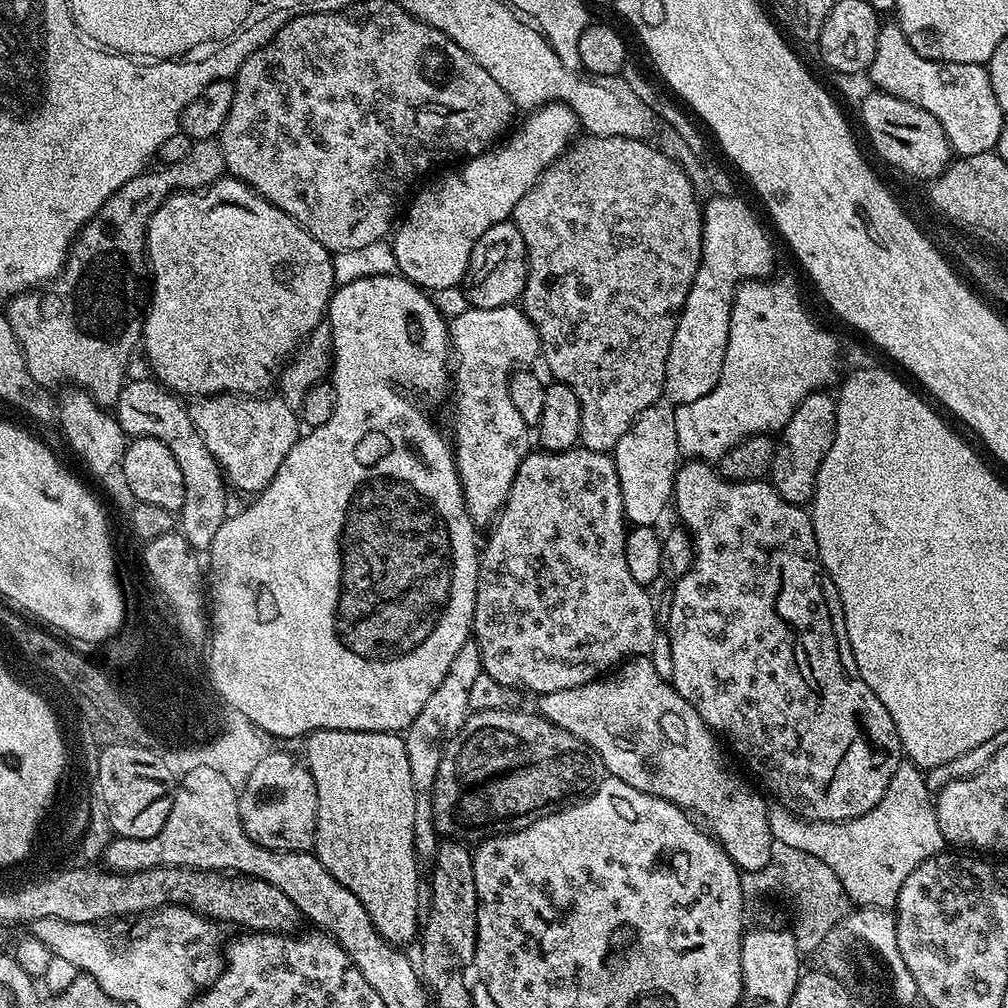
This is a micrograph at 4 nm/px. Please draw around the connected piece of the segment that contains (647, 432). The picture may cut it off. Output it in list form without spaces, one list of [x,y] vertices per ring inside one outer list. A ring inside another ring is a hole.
[[[668,401],[652,403],[638,416],[634,426],[622,434],[613,449],[612,457],[622,489],[625,519],[635,527],[657,525],[667,506],[669,509],[673,482],[682,456],[675,429],[675,413],[675,405]]]

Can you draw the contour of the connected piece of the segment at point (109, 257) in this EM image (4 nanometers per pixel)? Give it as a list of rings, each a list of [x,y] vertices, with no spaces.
[[[219,139],[198,140],[193,143],[190,154],[186,154],[186,158],[182,158],[173,164],[164,164],[160,166],[157,172],[153,170],[145,170],[140,175],[130,178],[130,182],[126,182],[126,186],[122,186],[117,192],[111,196],[98,210],[98,214],[94,214],[94,218],[88,220],[85,228],[80,229],[76,234],[72,247],[68,249],[68,256],[64,260],[64,267],[60,272],[52,277],[51,281],[43,286],[33,286],[26,292],[20,292],[17,296],[13,296],[6,304],[6,315],[8,322],[14,334],[18,338],[20,348],[24,352],[24,357],[28,363],[30,374],[34,378],[34,382],[41,386],[52,386],[48,384],[68,384],[64,386],[75,386],[77,389],[83,390],[100,405],[101,408],[111,409],[118,402],[120,391],[123,390],[128,372],[128,359],[132,356],[132,351],[137,351],[138,345],[142,340],[142,329],[144,326],[144,312],[142,311],[142,300],[140,304],[140,291],[146,288],[146,273],[149,271],[146,253],[146,238],[148,237],[148,223],[154,214],[154,210],[158,210],[158,206],[162,206],[162,202],[166,202],[166,198],[171,196],[177,190],[195,190],[197,188],[207,188],[209,184],[213,184],[216,180],[221,179],[225,175],[224,155],[222,154],[222,146]]]

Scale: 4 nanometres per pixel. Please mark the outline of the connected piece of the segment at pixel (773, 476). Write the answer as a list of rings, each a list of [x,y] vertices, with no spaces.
[[[821,390],[811,392],[794,410],[794,414],[786,422],[786,426],[780,429],[776,440],[776,453],[772,459],[772,471],[770,473],[770,483],[786,498],[786,502],[807,505],[816,492],[816,475],[834,442],[834,430],[836,429],[836,396],[827,391]]]

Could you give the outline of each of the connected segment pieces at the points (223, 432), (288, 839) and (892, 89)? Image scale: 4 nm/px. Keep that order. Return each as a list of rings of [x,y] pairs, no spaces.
[[[221,394],[196,398],[187,405],[206,450],[210,450],[212,457],[218,461],[225,481],[235,491],[237,488],[240,492],[251,494],[263,492],[302,434],[299,415],[293,405],[282,396],[270,397],[268,394]]]
[[[285,751],[272,753],[259,763],[247,779],[240,797],[240,817],[246,834],[256,844],[263,848],[274,849],[279,852],[307,852],[315,847],[317,828],[317,788],[314,786],[313,776],[307,767],[287,755]]]
[[[898,26],[881,27],[878,50],[866,76],[876,83],[873,85],[879,91],[917,104],[922,110],[934,114],[957,157],[993,151],[1006,127],[1006,113],[998,106],[998,98],[994,98],[994,86],[990,86],[985,65],[928,60],[914,50]]]

